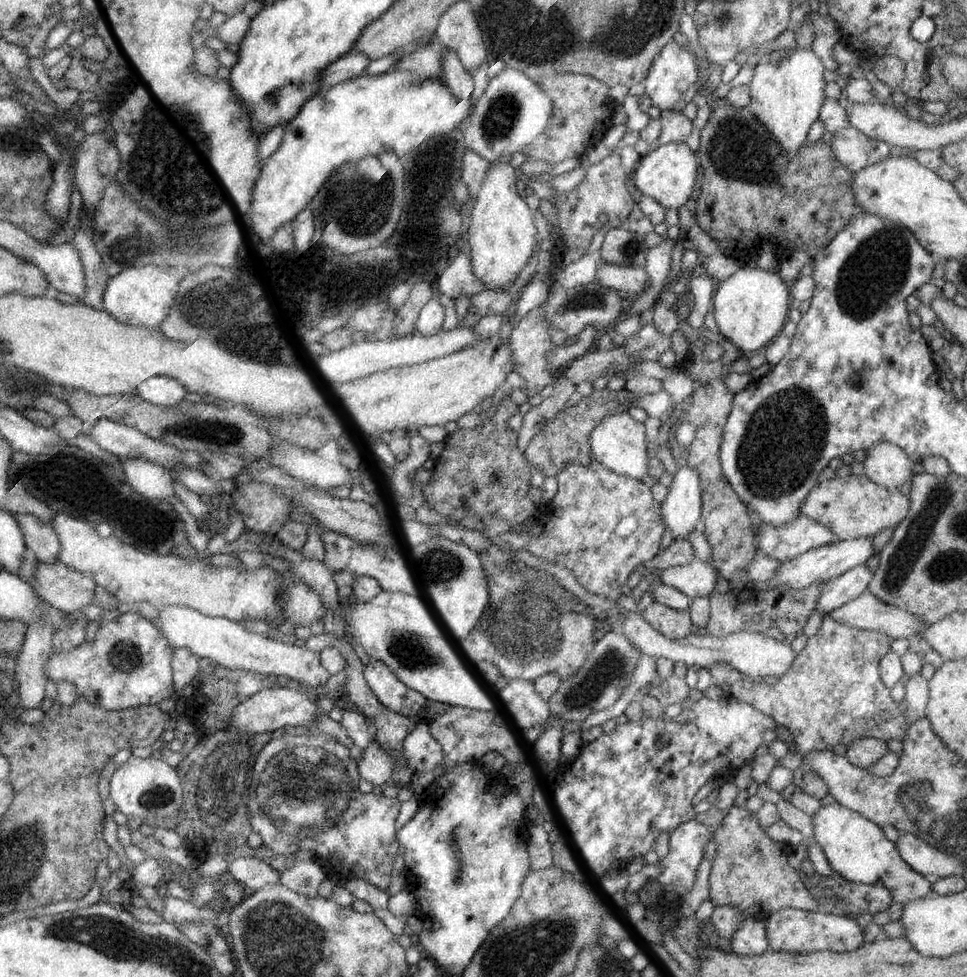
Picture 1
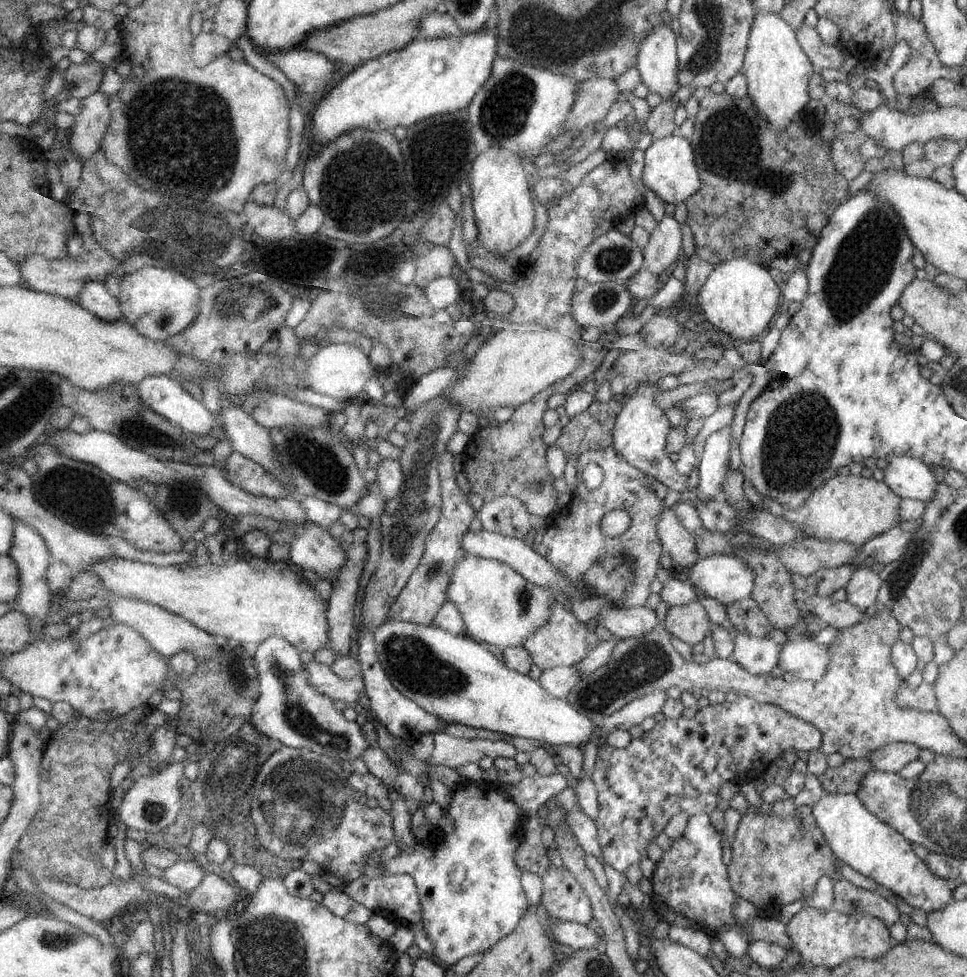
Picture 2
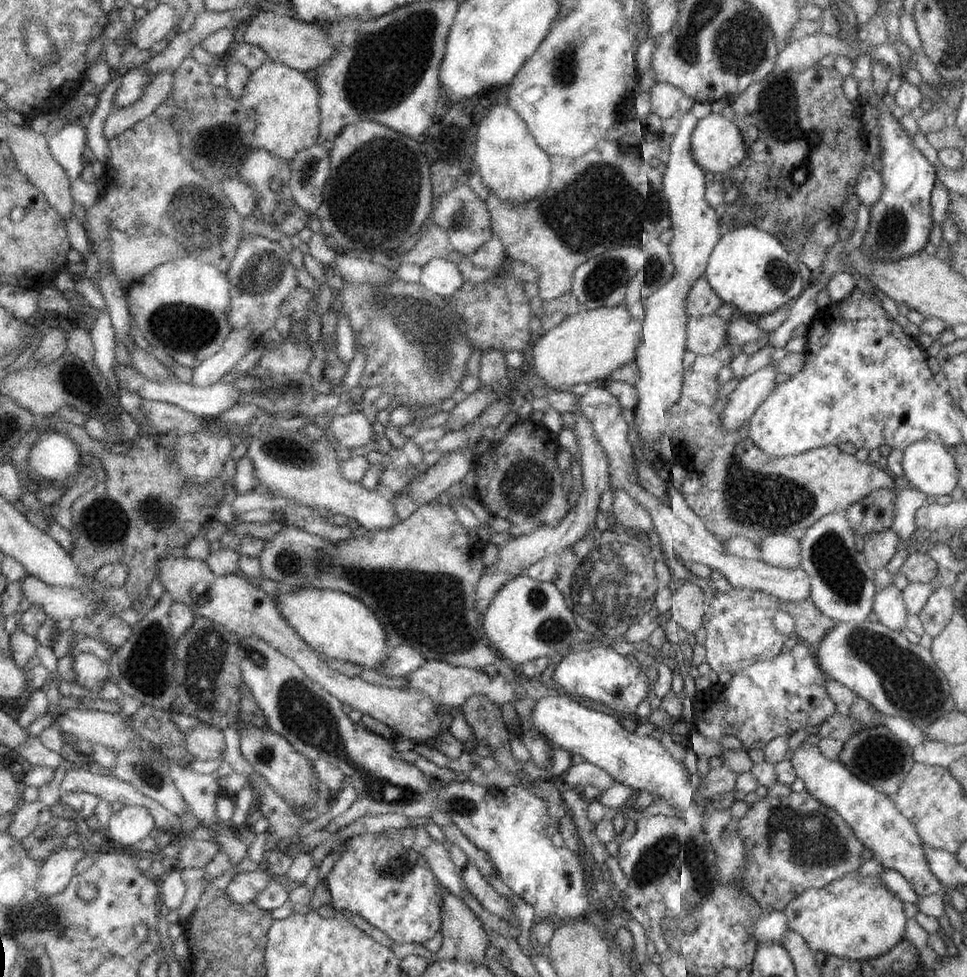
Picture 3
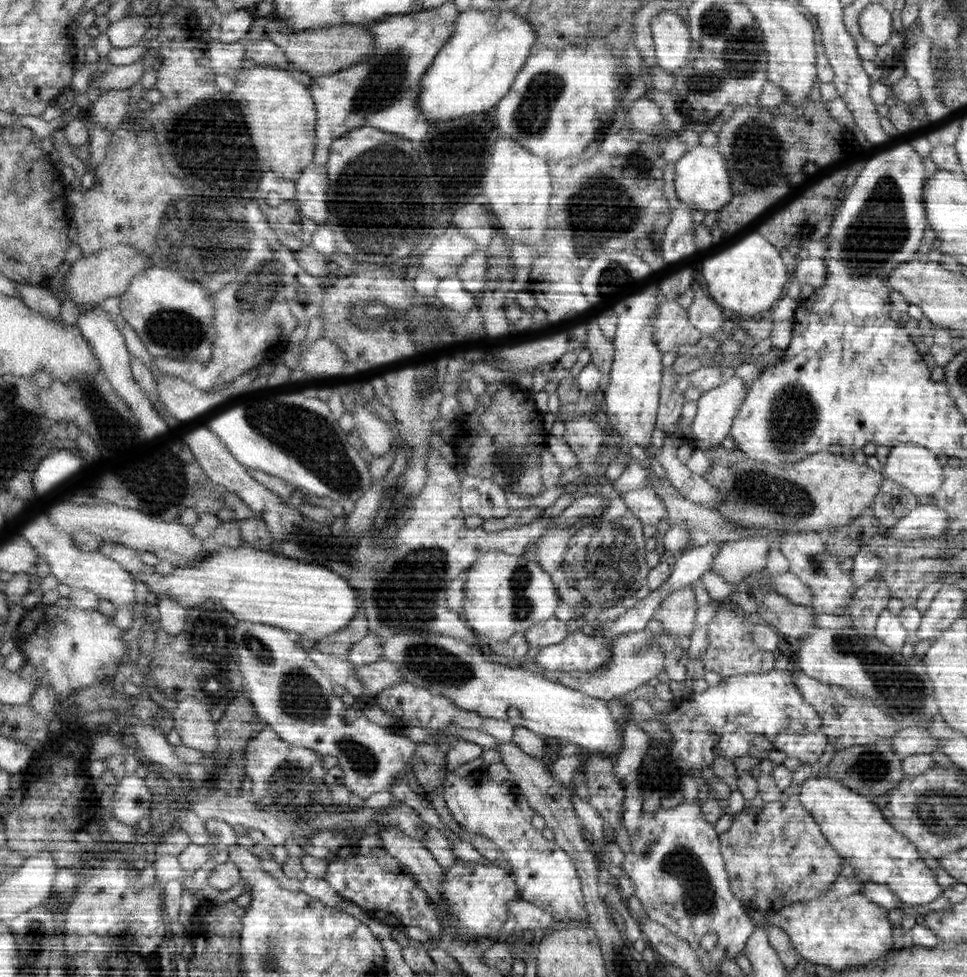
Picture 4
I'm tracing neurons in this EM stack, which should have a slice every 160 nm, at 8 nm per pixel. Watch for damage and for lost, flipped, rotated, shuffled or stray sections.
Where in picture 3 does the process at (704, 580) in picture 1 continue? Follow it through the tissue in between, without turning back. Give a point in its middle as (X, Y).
(783, 551)

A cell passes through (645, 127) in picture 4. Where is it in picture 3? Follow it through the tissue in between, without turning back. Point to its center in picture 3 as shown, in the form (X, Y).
(667, 100)

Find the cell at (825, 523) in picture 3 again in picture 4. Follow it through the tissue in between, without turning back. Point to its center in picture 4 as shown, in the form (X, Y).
(809, 554)

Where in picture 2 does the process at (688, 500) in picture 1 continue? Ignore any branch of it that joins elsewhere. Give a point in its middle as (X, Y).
(715, 461)

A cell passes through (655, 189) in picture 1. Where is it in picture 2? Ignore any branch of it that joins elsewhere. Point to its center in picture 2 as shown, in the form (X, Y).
(670, 169)

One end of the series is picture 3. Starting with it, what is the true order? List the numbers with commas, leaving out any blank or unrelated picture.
3, 4, 2, 1

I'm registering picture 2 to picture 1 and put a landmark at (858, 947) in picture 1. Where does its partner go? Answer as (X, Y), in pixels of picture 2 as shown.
(874, 949)

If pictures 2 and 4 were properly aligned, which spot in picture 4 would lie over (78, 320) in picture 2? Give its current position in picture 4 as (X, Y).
(72, 329)

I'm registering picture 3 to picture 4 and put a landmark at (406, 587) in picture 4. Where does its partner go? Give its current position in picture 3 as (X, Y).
(409, 605)

